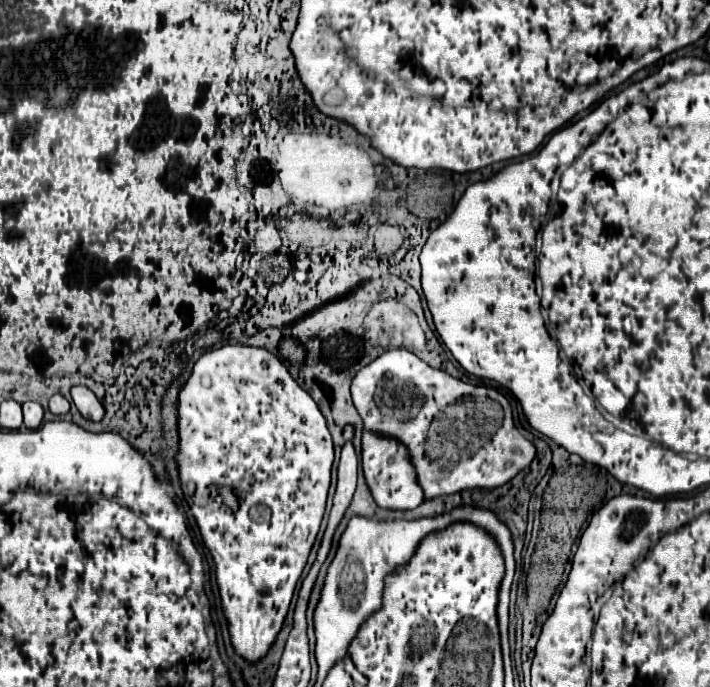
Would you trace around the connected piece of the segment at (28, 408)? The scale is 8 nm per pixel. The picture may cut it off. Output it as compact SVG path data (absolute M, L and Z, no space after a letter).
M24 403L22 405L22 415L24 415L24 427L26 429L36 429L42 423L42 407L38 403Z

